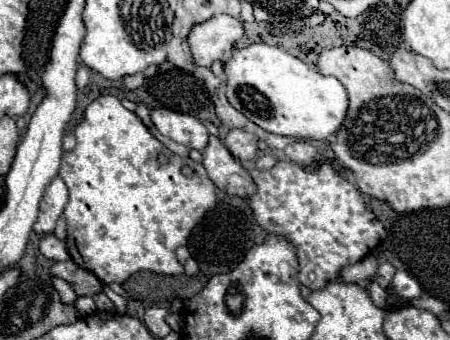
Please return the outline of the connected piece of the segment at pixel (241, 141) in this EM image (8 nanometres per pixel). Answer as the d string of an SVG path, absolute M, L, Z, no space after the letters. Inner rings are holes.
M229 130L225 136L225 146L229 148L229 152L237 158L237 160L253 160L259 152L257 148L259 138L251 132L245 130Z

